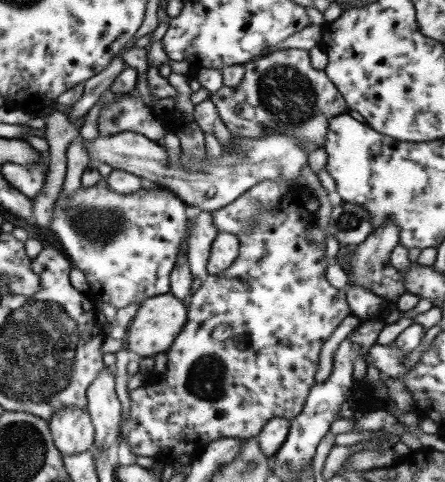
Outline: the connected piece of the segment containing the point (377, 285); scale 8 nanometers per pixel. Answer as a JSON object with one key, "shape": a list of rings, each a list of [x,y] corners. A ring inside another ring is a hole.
{"shape":[[[389,220],[386,226],[380,226],[370,233],[362,244],[349,245],[351,248],[349,261],[340,264],[348,277],[348,285],[344,289],[346,292],[350,288],[360,287],[386,298],[389,302],[396,302],[406,293],[403,274],[393,268],[389,261],[390,253],[399,244],[399,230],[400,228]]]}

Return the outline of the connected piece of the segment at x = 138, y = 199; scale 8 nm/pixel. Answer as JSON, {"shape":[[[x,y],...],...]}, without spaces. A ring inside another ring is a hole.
{"shape":[[[102,179],[90,188],[83,188],[81,186],[73,193],[72,197],[63,196],[63,192],[61,192],[55,200],[55,204],[53,204],[53,217],[50,229],[57,234],[67,252],[68,258],[70,258],[71,262],[76,262],[77,269],[84,274],[91,289],[98,292],[104,303],[110,304],[116,309],[122,309],[134,306],[134,304],[141,305],[144,300],[148,300],[152,296],[170,293],[170,273],[176,268],[176,259],[179,258],[179,254],[183,251],[183,238],[187,229],[187,210],[188,205],[167,187],[148,190],[142,189],[134,194],[120,194],[119,192],[114,192],[109,187],[107,181]]]}

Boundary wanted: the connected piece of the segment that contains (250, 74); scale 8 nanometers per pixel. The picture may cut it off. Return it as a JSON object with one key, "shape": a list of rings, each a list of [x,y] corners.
{"shape":[[[289,48],[262,55],[244,64],[245,74],[237,87],[222,85],[220,90],[211,93],[209,99],[215,104],[222,122],[235,136],[258,138],[267,130],[291,127],[293,134],[305,148],[316,149],[325,146],[325,140],[331,118],[347,112],[347,104],[336,85],[328,79],[325,70],[316,70],[310,64],[309,50]]]}

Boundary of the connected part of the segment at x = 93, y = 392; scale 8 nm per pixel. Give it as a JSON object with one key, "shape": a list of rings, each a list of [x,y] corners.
{"shape":[[[105,366],[105,369],[96,377],[96,380],[87,388],[86,407],[95,429],[94,445],[99,450],[109,449],[121,434],[122,406],[114,390],[115,371],[112,373],[109,368]]]}

